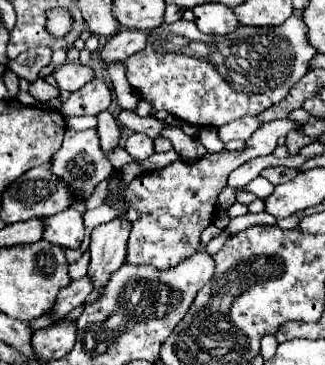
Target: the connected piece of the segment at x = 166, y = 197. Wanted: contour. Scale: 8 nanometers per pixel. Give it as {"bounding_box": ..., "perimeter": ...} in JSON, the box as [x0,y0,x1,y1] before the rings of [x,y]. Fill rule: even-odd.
{"bounding_box":[127,118,295,270],"perimeter":[[[287,118],[273,120],[261,124],[261,128],[257,128],[257,132],[253,132],[253,136],[245,142],[243,150],[223,150],[217,154],[205,154],[201,160],[193,164],[177,158],[161,170],[151,170],[137,176],[137,180],[133,180],[127,188],[127,202],[131,208],[137,208],[141,216],[133,222],[131,228],[127,262],[151,264],[163,270],[193,256],[195,248],[199,246],[199,236],[203,228],[207,228],[215,218],[215,200],[221,188],[225,186],[225,178],[229,176],[229,172],[233,172],[237,166],[249,160],[271,154],[277,146],[277,140],[287,136],[287,132],[293,128],[295,124]]]}

